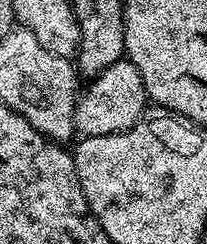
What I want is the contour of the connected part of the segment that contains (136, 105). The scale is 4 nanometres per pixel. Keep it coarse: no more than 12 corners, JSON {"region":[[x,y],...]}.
{"region":[[122,57],[80,92],[82,136],[126,131],[146,114],[145,82]]}

